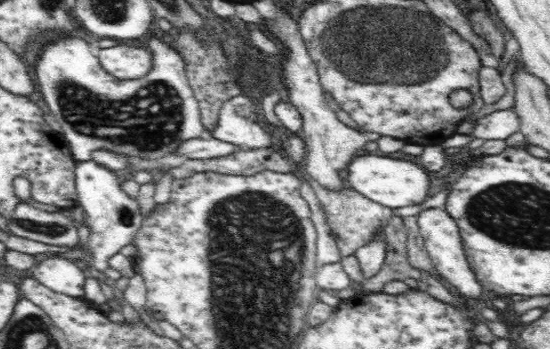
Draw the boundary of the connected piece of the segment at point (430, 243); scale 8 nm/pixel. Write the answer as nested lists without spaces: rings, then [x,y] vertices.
[[[428,208],[420,212],[417,216],[419,226],[419,234],[423,238],[423,246],[429,253],[433,266],[441,276],[450,282],[450,286],[456,288],[456,292],[462,294],[462,299],[473,301],[484,295],[484,288],[480,286],[480,282],[476,278],[475,272],[472,272],[469,262],[467,261],[461,234],[458,225],[448,215],[446,208]]]

